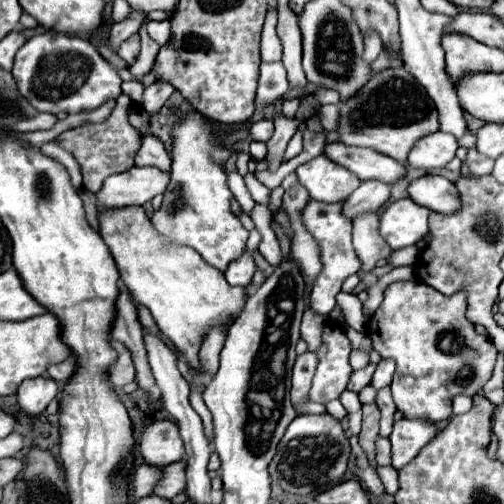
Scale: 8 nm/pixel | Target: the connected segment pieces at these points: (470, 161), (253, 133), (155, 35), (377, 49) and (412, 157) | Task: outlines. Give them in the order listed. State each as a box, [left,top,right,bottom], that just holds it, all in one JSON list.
[[467,148,493,176],[249,120,273,142],[147,20,171,46],[364,31,383,64],[409,130,459,170]]

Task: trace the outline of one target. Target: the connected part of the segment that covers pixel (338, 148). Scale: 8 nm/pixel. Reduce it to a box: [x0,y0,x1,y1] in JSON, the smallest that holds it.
[323,142,405,184]

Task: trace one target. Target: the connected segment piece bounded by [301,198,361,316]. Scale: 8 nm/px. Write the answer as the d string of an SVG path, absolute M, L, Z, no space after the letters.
M309 200L307 206L301 210L301 222L305 230L315 238L321 252L321 272L317 274L317 280L313 282L311 290L311 306L315 312L327 316L335 308L335 296L341 290L341 284L347 276L355 274L361 268L361 262L357 260L357 252L351 244L351 220L343 214L343 202L337 204L325 204L319 200Z

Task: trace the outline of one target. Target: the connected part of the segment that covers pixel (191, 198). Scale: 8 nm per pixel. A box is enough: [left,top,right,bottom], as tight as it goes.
[151,114,249,272]

